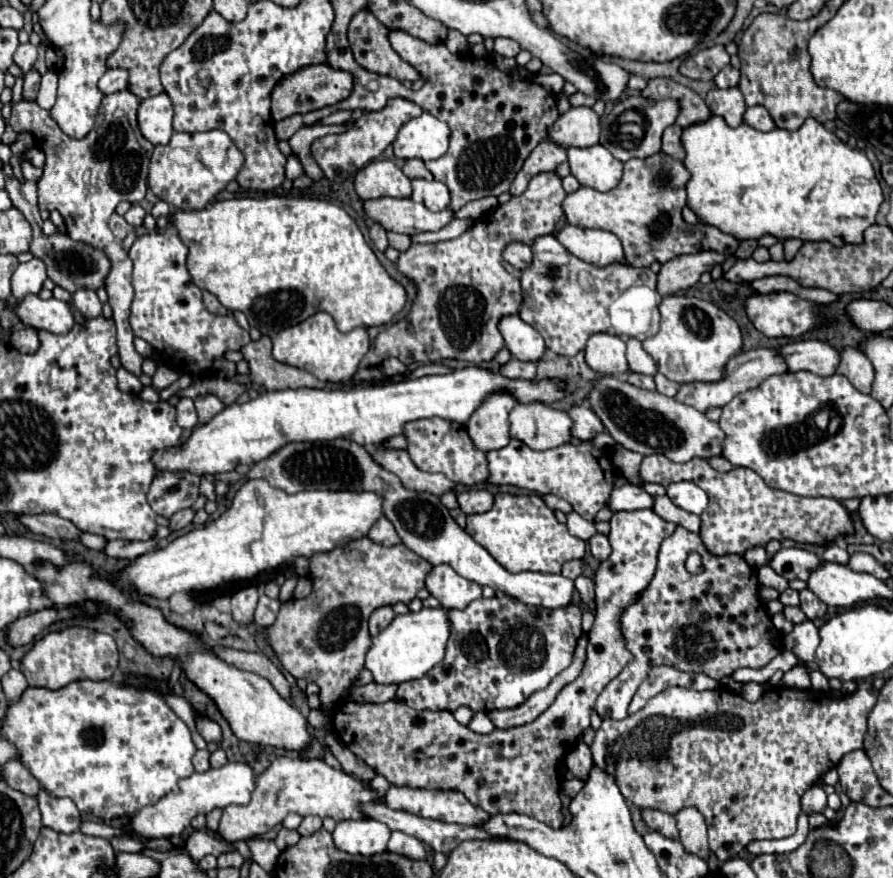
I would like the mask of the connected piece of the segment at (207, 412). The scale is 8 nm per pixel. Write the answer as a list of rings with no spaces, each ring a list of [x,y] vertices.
[[[205,394],[205,396],[199,396],[195,398],[195,408],[197,408],[197,414],[199,414],[199,422],[201,424],[207,424],[217,412],[221,412],[225,406],[221,404],[221,400],[213,394]]]

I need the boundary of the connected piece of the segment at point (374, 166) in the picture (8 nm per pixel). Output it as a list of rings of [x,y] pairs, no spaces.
[[[373,160],[361,172],[355,174],[355,192],[363,200],[375,200],[375,198],[383,198],[383,196],[391,196],[391,198],[411,198],[411,190],[413,190],[411,188],[411,180],[391,160]]]

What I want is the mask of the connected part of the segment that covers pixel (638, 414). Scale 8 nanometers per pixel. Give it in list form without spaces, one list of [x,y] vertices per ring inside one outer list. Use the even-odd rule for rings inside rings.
[[[603,376],[593,382],[587,394],[587,404],[617,444],[643,456],[663,454],[673,462],[685,462],[691,458],[711,458],[721,454],[723,432],[719,424],[711,422],[703,412],[659,392],[631,386],[615,376]]]

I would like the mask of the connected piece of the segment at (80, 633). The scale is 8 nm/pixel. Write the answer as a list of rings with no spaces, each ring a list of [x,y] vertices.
[[[69,626],[39,638],[33,644],[33,648],[23,656],[21,672],[25,674],[31,686],[61,688],[79,678],[91,678],[91,680],[113,678],[113,674],[117,672],[117,660],[119,660],[117,644],[109,634],[85,626]]]

